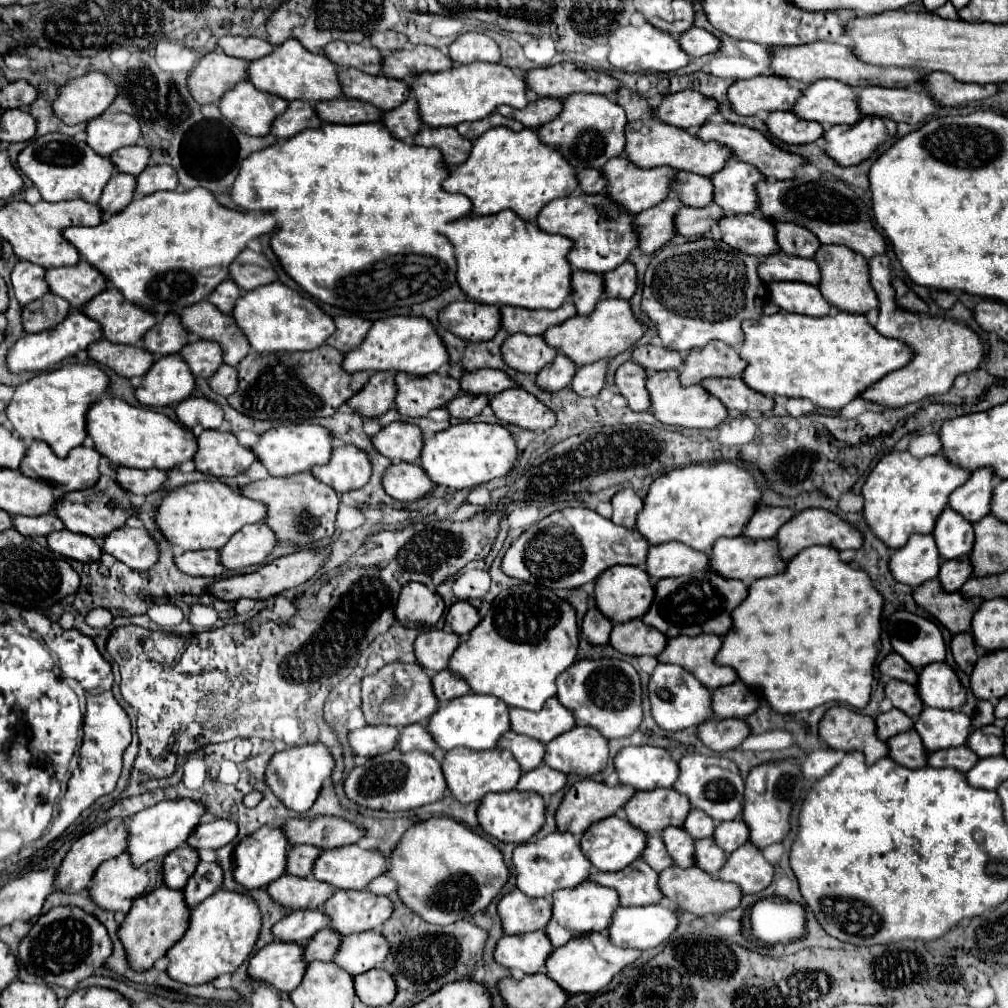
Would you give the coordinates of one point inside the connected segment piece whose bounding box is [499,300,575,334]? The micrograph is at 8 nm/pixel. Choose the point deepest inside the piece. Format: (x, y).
(527, 321)

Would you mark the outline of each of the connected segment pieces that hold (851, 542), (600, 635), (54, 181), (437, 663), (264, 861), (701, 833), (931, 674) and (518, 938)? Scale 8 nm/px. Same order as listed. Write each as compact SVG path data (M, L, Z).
M809 508L803 510L799 514L795 514L795 518L791 518L777 534L777 542L781 548L781 556L783 560L791 560L793 556L797 556L801 550L815 546L815 544L823 544L823 546L833 546L837 550L847 550L847 548L861 548L863 546L863 534L849 522L841 520L837 514L823 510L823 508Z
M593 606L593 608L587 610L587 614L585 614L585 618L583 618L583 624L581 624L583 636L585 636L591 644L595 644L595 646L605 646L605 644L609 642L611 628L613 628L611 620L605 618L605 616L597 610L597 606Z
M45 134L29 140L29 144L17 156L19 170L33 182L41 198L47 202L81 198L85 202L97 202L103 186L115 172L109 158L95 154L85 142L65 134Z
M429 628L423 630L415 640L415 658L429 672L441 672L447 668L451 654L459 646L459 636L449 630Z
M263 826L259 828L259 838L255 840L253 836L241 840L235 848L235 880L239 884L243 884L247 890L251 888L263 888L267 884L271 884L273 880L277 880L279 876L285 874L285 866L287 866L287 852L291 848L289 838L283 834L283 830L279 826Z
M691 810L683 826L687 832L691 832L693 838L707 838L707 836L713 836L717 820L707 816L703 810Z
M947 662L925 666L919 672L917 690L925 706L947 708L947 710L961 708L965 704L965 694L967 694L955 670Z
M543 930L503 936L495 950L495 960L507 968L523 970L525 974L539 972L553 952L553 944Z

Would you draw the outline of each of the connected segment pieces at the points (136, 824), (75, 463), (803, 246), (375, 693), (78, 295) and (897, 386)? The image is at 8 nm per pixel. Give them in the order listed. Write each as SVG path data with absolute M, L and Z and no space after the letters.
M179 798L179 800L163 800L131 816L129 818L131 836L129 836L127 852L131 854L135 866L147 860L163 860L171 850L187 844L187 838L195 832L203 814L205 814L205 804L191 798Z
M33 442L27 452L23 462L19 464L19 470L23 472L23 476L27 478L41 478L49 484L53 484L55 488L63 490L63 492L71 492L71 490L85 490L87 486L93 486L99 480L99 452L93 448L85 448L85 446L77 446L71 450L67 460L55 458L55 454L51 454L51 448L45 442Z
M775 222L775 240L781 252L801 258L813 258L815 250L821 246L807 228L795 226L793 222Z
M417 662L387 664L375 676L371 676L371 680L365 682L363 714L365 714L367 724L371 724L371 726L387 724L387 726L403 728L403 726L409 726L409 724L423 722L423 718L433 716L437 710L439 710L439 702L433 694L431 678Z
M83 260L75 266L49 268L45 278L49 290L65 298L73 308L81 308L85 302L89 302L93 296L101 294L101 290L107 288L103 276L97 270L91 270Z
M879 254L869 260L869 276L871 276L871 286L879 298L879 308L881 308L875 330L885 338L895 338L911 346L913 358L909 360L907 366L887 374L879 382L865 388L859 398L869 400L883 408L903 408L927 396L945 394L953 386L953 380L959 374L979 368L979 362L983 360L983 344L979 336L973 330L969 330L965 324L955 320L929 318L929 316L919 318L919 314L911 314L895 306L895 290L891 288L889 258L885 254Z

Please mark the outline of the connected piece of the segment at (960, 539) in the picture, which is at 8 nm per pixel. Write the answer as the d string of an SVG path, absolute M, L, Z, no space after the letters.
M945 508L943 514L939 516L935 530L933 530L939 554L943 560L951 558L961 558L973 550L975 542L975 532L973 524L965 520L959 512L953 508Z

